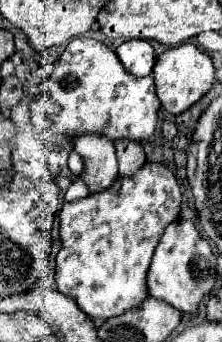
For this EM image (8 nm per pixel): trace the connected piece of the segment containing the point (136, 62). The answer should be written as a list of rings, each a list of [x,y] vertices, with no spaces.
[[[127,40],[115,48],[115,54],[133,76],[147,76],[155,64],[153,46],[145,40]]]

